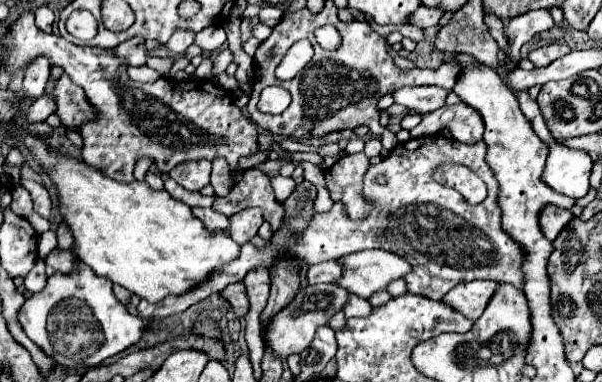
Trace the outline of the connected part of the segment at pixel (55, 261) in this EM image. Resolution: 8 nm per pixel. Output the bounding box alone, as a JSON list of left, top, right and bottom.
[46,249,74,273]

